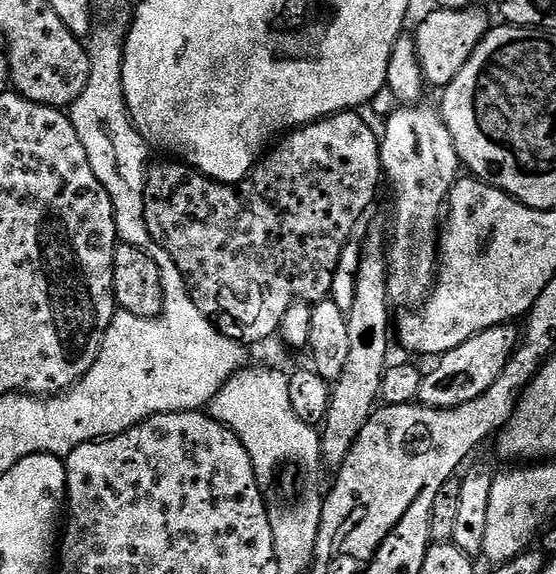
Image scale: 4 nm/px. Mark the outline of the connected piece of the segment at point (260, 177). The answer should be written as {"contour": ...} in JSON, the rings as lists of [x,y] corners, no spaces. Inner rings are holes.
{"contour":[[[356,110],[340,111],[329,115],[325,119],[316,119],[314,123],[308,123],[305,127],[296,128],[284,136],[258,162],[257,166],[249,172],[242,183],[217,183],[205,175],[194,171],[193,168],[182,165],[180,162],[157,163],[154,162],[148,168],[145,180],[145,227],[149,235],[161,246],[160,250],[179,265],[179,273],[187,281],[187,289],[199,309],[212,322],[217,330],[223,332],[228,339],[234,339],[236,343],[250,345],[249,343],[261,343],[278,334],[283,321],[283,313],[293,303],[308,303],[310,305],[321,302],[322,299],[330,298],[333,287],[333,274],[337,271],[337,262],[357,227],[357,222],[365,215],[365,210],[377,199],[377,186],[382,186],[383,172],[381,169],[381,141],[378,132],[369,128],[367,120]]]}

